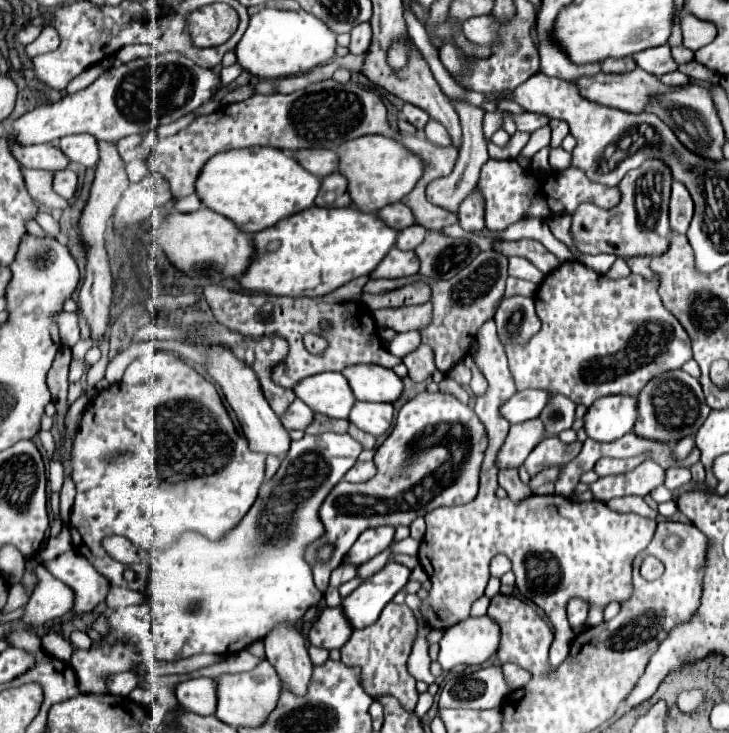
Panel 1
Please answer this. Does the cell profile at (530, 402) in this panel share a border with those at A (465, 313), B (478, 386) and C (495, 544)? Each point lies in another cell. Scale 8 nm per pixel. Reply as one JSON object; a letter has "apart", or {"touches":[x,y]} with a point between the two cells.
{"A":"apart","B":"apart","C":{"touches":[500,409]}}

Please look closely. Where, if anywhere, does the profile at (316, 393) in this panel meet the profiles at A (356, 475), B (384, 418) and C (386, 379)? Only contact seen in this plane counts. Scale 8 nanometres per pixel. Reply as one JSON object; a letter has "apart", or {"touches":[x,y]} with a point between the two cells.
{"A":"apart","B":{"touches":[351,408]},"C":{"touches":[348,384]}}

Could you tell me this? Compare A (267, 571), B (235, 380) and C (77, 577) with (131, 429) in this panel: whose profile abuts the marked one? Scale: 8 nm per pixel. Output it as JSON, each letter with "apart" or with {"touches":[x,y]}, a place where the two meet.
{"A":{"touches":[230,529]},"B":{"touches":[252,449]},"C":{"touches":[93,565]}}

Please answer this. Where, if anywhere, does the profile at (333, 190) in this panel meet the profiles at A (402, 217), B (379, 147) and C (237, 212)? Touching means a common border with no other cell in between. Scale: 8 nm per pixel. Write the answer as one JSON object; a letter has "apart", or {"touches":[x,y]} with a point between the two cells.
{"A":"apart","B":{"touches":[347,186]},"C":{"touches":[317,192]}}

